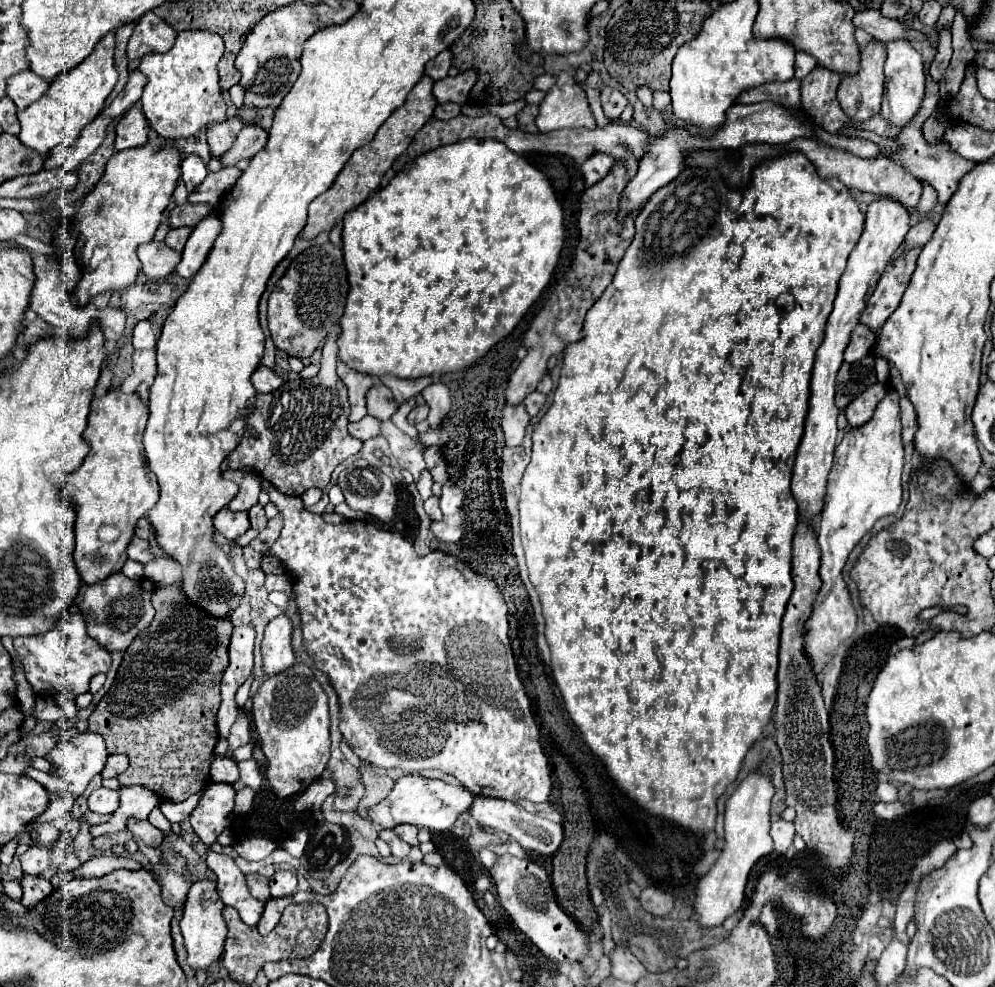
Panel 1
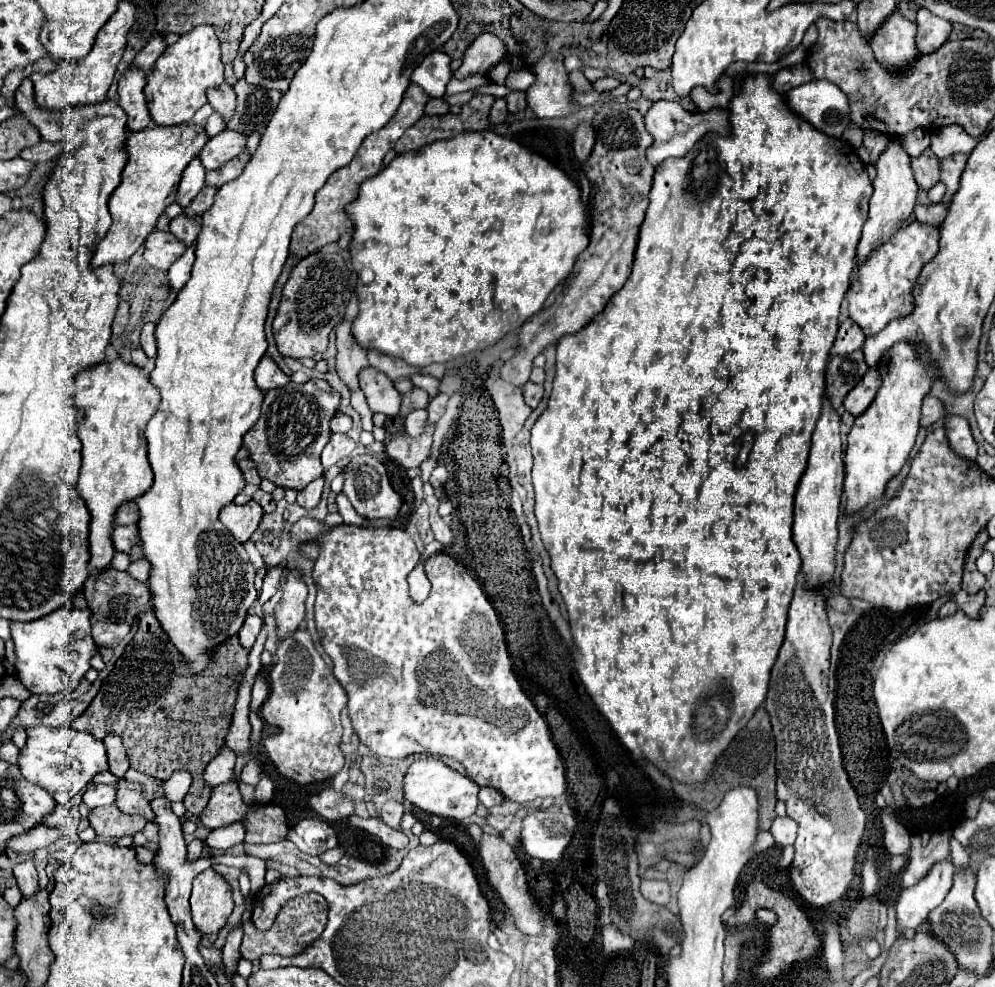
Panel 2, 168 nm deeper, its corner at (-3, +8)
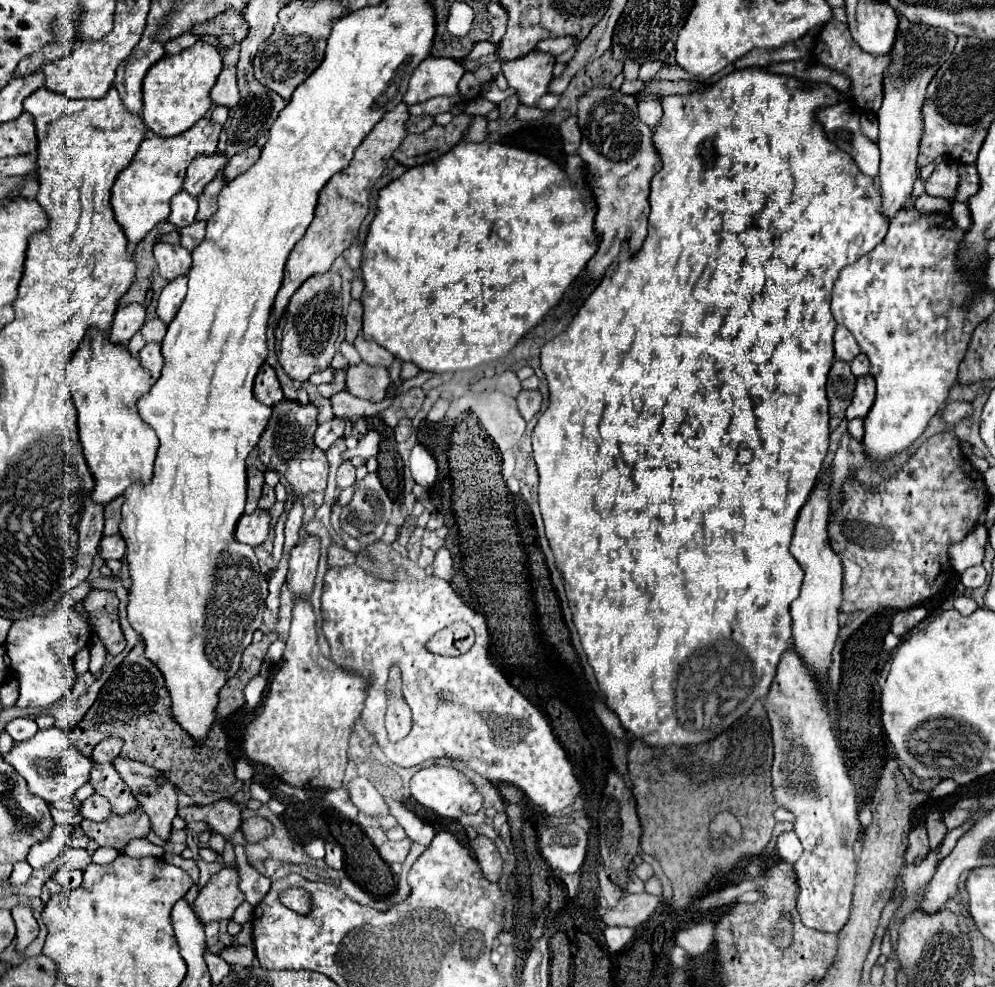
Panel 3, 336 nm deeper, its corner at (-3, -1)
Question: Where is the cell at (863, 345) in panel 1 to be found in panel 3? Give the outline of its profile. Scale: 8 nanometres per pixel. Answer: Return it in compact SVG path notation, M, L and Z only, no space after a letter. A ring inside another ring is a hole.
M836 327L834 333L834 351L836 351L836 359L838 361L852 361L856 359L856 355L860 353L860 347L856 343L856 339L852 337L852 333L846 327Z

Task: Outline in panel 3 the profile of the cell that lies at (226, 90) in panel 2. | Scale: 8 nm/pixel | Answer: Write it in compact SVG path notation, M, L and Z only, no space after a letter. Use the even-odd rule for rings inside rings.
M224 69L216 81L216 85L212 87L210 93L214 105L224 105L228 109L236 107L240 101L240 93L236 87L236 71L234 69Z

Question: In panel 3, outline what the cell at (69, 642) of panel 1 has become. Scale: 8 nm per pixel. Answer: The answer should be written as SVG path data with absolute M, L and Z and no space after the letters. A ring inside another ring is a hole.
M60 603L44 617L28 617L12 623L6 639L10 667L20 683L18 707L46 707L64 697L76 685L74 655L90 645L88 619L72 603Z

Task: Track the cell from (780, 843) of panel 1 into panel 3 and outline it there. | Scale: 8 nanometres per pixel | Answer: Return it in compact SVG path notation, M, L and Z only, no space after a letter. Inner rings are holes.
M786 831L786 833L778 835L778 839L776 839L776 851L778 851L778 855L784 861L794 863L802 855L802 843L794 835L794 831Z

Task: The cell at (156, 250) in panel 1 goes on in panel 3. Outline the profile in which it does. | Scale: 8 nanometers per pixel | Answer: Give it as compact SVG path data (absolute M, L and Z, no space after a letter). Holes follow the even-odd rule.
M156 243L154 245L154 257L158 261L160 277L164 279L176 279L180 275L186 275L190 269L190 253L182 245L168 245L168 243Z

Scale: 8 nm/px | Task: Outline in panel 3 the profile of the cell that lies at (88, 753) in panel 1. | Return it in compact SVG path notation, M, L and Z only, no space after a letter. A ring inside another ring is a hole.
M56 727L38 731L32 739L16 743L4 759L26 779L30 793L46 799L48 803L60 799L74 799L76 791L90 781L90 773L94 767L92 757L84 757L84 753L80 753L70 743L62 745L62 737Z

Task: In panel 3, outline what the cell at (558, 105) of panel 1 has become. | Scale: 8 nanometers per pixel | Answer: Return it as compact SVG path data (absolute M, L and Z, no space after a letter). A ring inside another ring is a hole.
M528 53L520 59L502 63L502 73L506 75L510 87L516 89L520 103L526 107L536 107L538 101L548 93L552 83L552 69L556 59L550 53Z

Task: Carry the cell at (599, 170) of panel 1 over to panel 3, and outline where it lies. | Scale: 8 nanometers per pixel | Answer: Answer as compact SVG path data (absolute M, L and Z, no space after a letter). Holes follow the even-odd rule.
M568 117L562 125L560 125L560 133L562 133L562 139L564 139L564 151L568 155L576 155L578 147L580 147L580 141L582 141L582 135L580 135L580 129L578 129L578 123L576 123L576 117Z

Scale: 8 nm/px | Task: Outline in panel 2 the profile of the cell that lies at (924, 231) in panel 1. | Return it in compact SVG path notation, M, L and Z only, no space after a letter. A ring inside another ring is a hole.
M952 198L946 200L946 202L940 202L940 204L920 204L920 202L916 202L914 216L916 216L916 220L920 220L924 224L940 226L940 220L944 220L946 214L948 214L950 202L952 202Z

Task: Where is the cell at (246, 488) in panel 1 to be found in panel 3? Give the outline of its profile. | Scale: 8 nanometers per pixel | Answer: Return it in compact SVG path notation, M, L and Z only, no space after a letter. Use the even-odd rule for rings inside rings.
M248 467L248 501L246 501L246 513L256 511L258 499L262 495L262 485L264 485L264 473L256 467Z

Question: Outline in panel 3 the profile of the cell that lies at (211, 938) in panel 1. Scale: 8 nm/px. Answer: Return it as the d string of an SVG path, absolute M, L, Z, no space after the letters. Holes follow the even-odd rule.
M222 869L210 877L194 899L194 913L202 925L212 921L230 921L236 907L244 901L244 893L238 889L236 869Z

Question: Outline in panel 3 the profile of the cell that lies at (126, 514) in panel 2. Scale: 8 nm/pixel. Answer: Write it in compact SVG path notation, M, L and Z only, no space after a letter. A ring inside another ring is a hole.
M118 497L118 499L114 499L110 505L104 507L104 521L106 521L106 525L104 525L104 535L114 535L114 533L118 533L118 529L120 529L120 519L122 519L122 503L124 503L124 499Z

